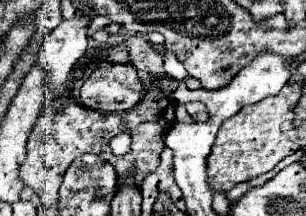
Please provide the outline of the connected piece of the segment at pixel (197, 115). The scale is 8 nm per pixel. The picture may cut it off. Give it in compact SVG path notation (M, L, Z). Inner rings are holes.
M189 102L186 104L186 110L194 122L206 121L208 119L207 108L202 102Z

